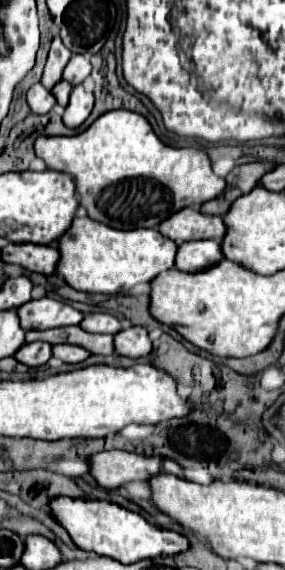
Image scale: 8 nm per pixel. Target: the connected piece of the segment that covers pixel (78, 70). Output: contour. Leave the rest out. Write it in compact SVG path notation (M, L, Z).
M72 55L68 61L68 67L64 69L64 79L68 79L72 85L80 85L92 71L90 61L84 55Z

